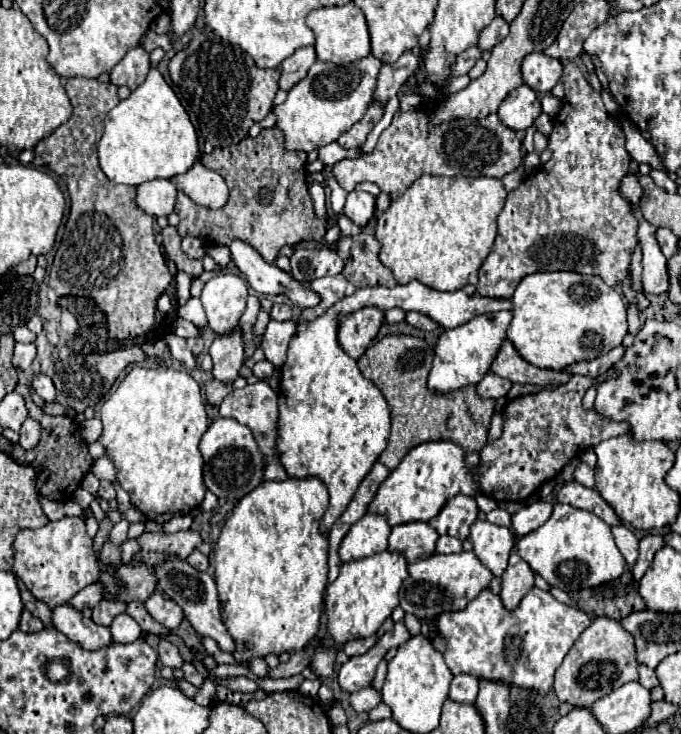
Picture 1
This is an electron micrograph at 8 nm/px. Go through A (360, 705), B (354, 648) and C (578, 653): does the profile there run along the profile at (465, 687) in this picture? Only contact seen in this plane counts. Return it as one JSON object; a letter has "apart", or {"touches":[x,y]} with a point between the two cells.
{"A":"apart","B":"apart","C":"apart"}

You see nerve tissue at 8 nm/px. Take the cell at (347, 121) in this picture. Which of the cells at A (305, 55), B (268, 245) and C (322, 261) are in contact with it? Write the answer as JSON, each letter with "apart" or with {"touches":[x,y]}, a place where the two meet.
{"A":{"touches":[303,78]},"B":{"touches":[286,145]},"C":"apart"}

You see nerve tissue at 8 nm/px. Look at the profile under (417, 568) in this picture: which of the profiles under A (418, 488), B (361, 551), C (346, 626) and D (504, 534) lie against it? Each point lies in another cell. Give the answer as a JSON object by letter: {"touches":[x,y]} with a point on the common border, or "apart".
{"A":"apart","B":"apart","C":{"touches":[402,583]},"D":{"touches":[482,563]}}

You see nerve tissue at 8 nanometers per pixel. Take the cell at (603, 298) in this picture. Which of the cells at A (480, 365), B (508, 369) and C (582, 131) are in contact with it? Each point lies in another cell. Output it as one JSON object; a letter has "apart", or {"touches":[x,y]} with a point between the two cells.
{"A":{"touches":[509,323]},"B":{"touches":[528,361]},"C":{"touches":[563,270]}}

